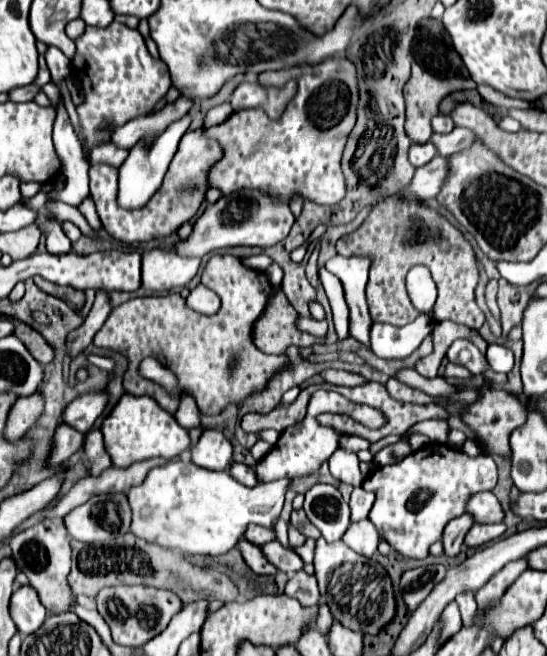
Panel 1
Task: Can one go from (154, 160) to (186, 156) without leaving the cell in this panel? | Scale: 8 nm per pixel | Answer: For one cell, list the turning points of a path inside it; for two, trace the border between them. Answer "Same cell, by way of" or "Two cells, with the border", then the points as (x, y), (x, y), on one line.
Two cells, with the border (131, 210), (142, 208), (142, 206), (148, 204), (152, 196), (160, 189), (170, 162), (174, 159), (174, 154), (177, 152), (181, 137), (188, 131)

